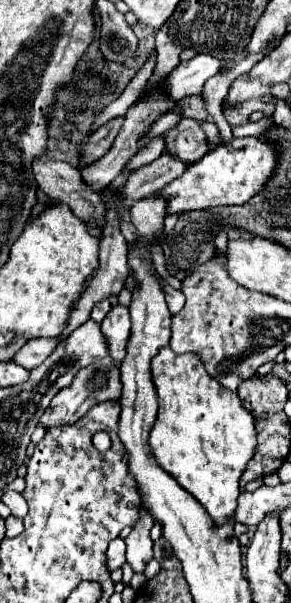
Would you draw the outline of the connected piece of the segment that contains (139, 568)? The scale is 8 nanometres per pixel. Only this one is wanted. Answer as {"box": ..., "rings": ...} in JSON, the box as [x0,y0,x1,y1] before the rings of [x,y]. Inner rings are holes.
{"box":[124,504,154,572],"rings":[[[142,504],[142,516],[140,516],[138,524],[134,526],[132,534],[124,540],[126,542],[126,562],[132,566],[134,572],[144,572],[146,564],[154,558],[152,540],[150,540],[152,526],[154,526],[154,522],[148,516],[146,506]]]}

